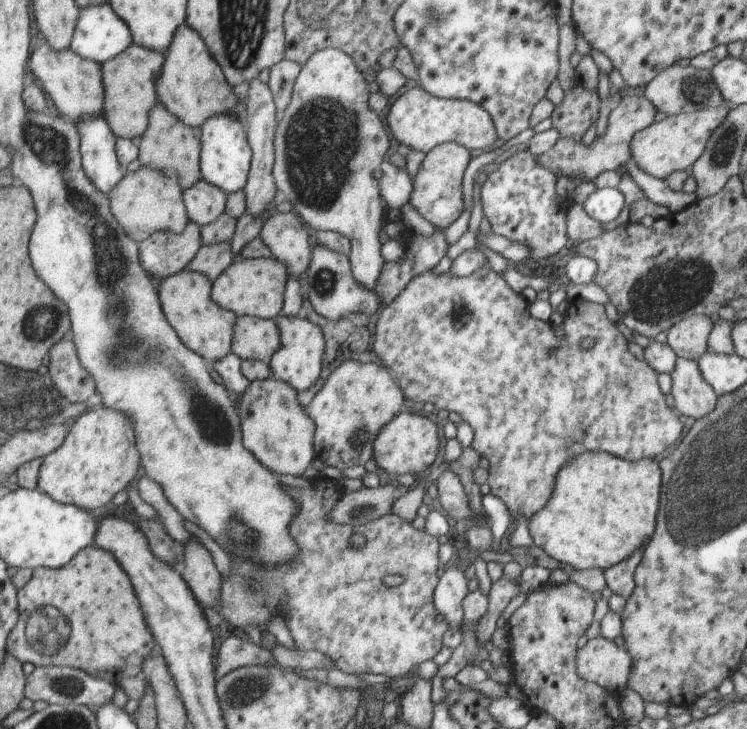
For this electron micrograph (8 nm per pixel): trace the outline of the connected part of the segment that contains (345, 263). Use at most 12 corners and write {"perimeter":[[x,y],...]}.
{"perimeter":[[320,245],[304,290],[333,321],[376,312],[379,295],[355,278],[350,258]]}

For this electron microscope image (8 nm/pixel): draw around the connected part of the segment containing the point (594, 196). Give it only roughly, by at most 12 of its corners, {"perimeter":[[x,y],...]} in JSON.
{"perimeter":[[618,187],[597,189],[583,203],[600,223],[616,220],[624,194]]}

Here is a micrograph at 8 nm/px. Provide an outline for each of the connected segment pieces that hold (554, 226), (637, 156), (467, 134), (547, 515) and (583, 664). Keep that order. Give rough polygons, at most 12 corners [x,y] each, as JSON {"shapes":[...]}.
{"shapes":[[[528,150],[486,173],[494,235],[522,242],[534,267],[566,244],[557,176]],[[731,108],[670,115],[636,132],[637,168],[690,171]],[[407,88],[387,117],[392,136],[427,153],[447,142],[492,146],[499,130],[470,100]],[[588,452],[529,519],[536,546],[608,570],[656,532],[660,458]],[[602,635],[576,658],[580,678],[621,694],[630,655]]]}

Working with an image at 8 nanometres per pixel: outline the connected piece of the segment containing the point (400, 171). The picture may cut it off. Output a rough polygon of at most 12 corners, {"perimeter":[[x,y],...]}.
{"perimeter":[[381,165],[380,194],[390,209],[408,204],[412,181],[406,168]]}

